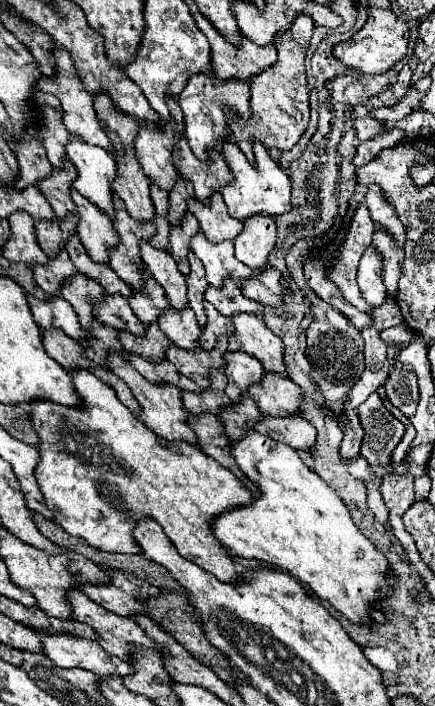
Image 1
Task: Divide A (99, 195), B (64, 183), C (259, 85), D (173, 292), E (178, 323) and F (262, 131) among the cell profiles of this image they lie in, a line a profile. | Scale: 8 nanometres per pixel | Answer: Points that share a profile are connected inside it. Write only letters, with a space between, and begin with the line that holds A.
A
B
C F
D
E

